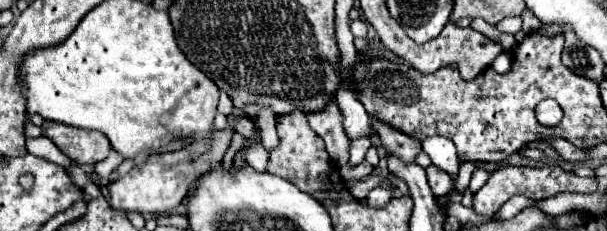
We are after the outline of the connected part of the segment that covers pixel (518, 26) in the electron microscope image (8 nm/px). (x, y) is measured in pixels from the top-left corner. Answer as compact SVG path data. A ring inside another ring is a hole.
M504 18L496 24L496 28L506 34L516 34L522 30L522 18Z

